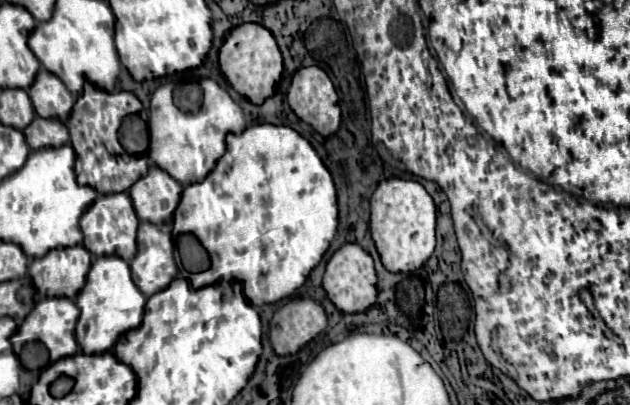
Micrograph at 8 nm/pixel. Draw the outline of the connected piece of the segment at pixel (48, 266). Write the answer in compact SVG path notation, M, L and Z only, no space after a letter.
M82 247L52 249L30 265L30 277L42 297L74 299L86 281L92 255Z

